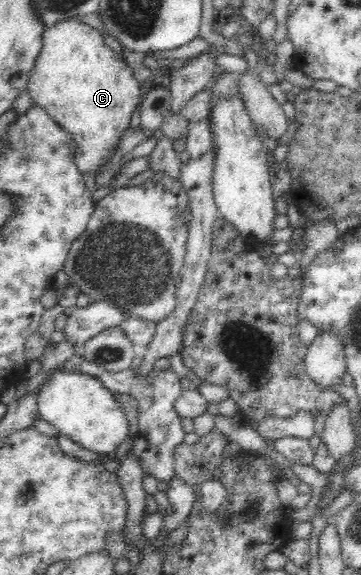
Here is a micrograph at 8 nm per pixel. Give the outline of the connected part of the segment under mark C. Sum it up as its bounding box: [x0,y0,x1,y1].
[25,16,141,177]

